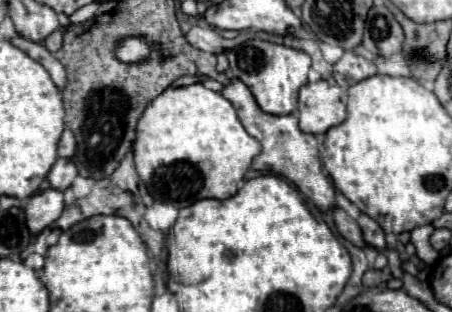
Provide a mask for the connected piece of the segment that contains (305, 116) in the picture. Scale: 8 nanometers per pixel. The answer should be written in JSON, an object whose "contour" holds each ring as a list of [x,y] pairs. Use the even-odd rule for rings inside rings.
{"contour":[[[319,80],[305,84],[299,90],[299,128],[309,134],[327,132],[345,120],[345,104],[341,102],[341,88]]]}

